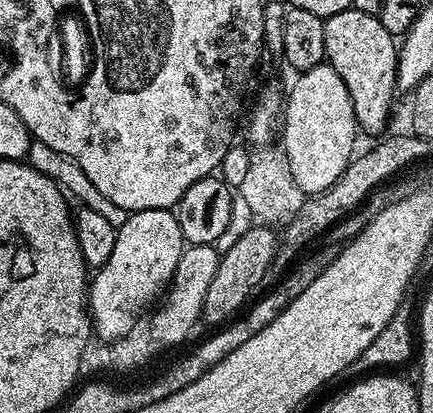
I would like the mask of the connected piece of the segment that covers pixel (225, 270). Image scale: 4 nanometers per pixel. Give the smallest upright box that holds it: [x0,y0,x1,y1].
[201,227,277,327]

